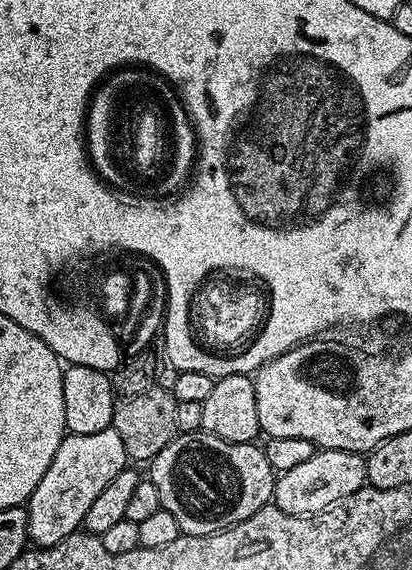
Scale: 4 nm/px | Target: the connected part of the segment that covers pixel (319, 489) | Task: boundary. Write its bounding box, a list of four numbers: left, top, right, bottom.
[272,449,368,515]

